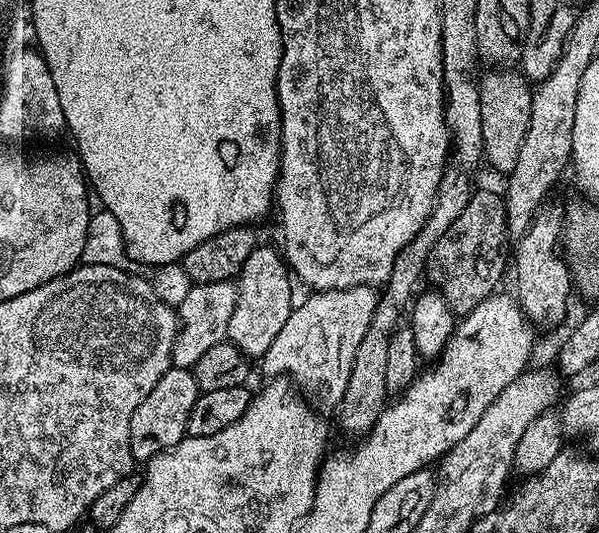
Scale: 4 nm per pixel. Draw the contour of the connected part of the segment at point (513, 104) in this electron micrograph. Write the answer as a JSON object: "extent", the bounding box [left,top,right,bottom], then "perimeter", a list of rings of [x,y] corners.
{"extent":[479,70,533,173],"perimeter":[[[488,70],[485,76],[483,73],[479,86],[483,159],[486,164],[488,160],[494,171],[510,173],[514,170],[514,162],[518,162],[518,150],[522,150],[522,138],[526,138],[526,130],[530,126],[533,89],[516,70]]]}

